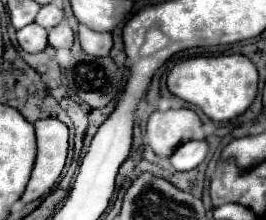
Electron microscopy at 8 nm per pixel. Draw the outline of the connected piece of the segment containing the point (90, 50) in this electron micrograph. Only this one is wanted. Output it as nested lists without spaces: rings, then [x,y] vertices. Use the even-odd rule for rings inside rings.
[[[79,24],[79,42],[81,42],[81,48],[91,56],[109,56],[113,46],[111,34],[95,32],[83,24]]]

